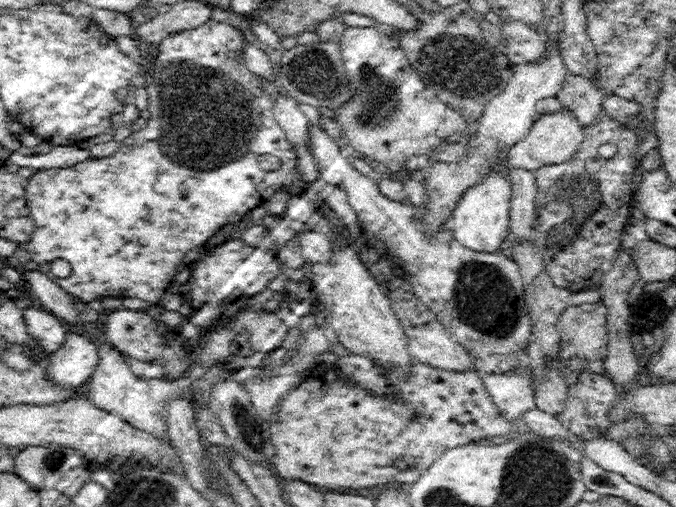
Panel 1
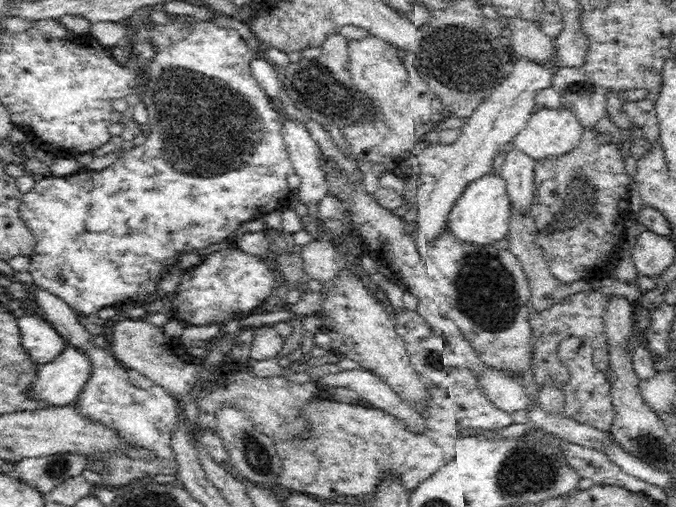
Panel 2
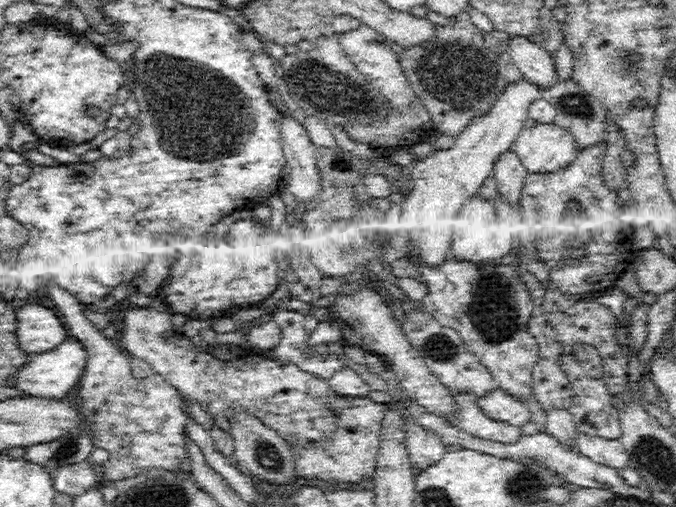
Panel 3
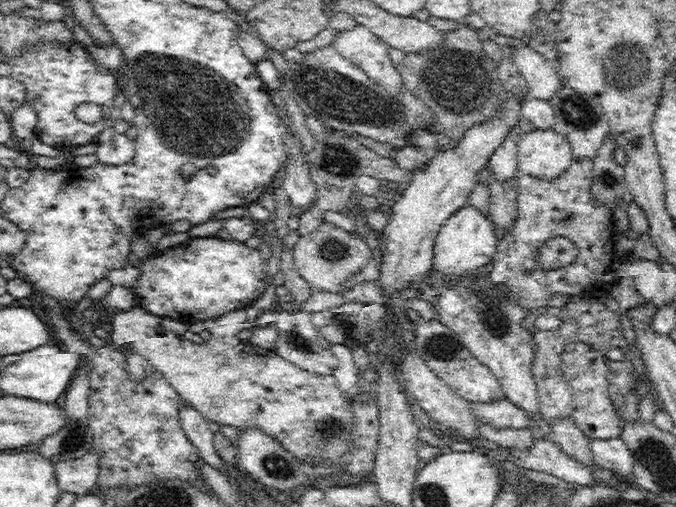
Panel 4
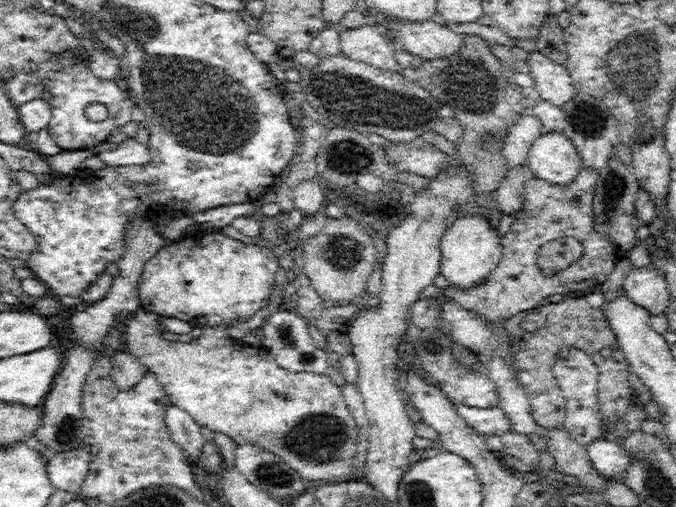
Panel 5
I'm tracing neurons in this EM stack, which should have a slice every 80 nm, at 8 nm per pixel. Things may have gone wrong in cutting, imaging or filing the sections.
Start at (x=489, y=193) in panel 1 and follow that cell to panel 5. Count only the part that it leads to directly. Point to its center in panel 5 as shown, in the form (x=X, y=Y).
(x=471, y=250)

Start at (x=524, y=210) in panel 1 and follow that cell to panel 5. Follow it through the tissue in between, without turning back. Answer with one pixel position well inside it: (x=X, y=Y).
(x=516, y=145)

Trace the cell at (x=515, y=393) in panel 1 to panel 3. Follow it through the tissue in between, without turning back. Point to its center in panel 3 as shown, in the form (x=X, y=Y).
(x=500, y=407)

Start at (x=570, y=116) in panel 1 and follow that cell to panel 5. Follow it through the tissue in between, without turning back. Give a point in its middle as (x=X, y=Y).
(x=553, y=157)

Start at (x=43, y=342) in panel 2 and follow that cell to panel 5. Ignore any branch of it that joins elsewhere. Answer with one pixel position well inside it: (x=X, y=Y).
(x=10, y=334)

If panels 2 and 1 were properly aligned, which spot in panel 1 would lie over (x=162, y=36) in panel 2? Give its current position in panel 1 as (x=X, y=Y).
(x=161, y=25)

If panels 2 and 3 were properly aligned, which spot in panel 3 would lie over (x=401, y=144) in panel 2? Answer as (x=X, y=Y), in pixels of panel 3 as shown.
(x=394, y=133)

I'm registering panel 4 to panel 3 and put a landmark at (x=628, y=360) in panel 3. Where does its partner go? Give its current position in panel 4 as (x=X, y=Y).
(x=631, y=359)

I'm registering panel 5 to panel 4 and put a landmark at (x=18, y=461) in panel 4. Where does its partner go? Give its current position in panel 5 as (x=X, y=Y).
(x=9, y=462)

